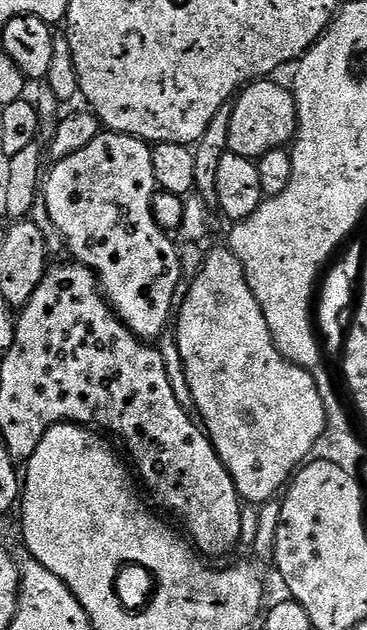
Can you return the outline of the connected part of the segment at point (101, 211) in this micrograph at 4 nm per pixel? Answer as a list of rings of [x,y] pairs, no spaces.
[[[104,130],[90,146],[82,146],[82,150],[55,161],[42,184],[42,201],[49,210],[51,227],[60,231],[65,246],[72,251],[71,259],[85,264],[95,274],[104,299],[124,325],[145,342],[155,341],[169,327],[178,300],[176,287],[180,284],[180,252],[152,213],[152,199],[158,196],[158,189],[151,153],[151,147],[143,140]]]

